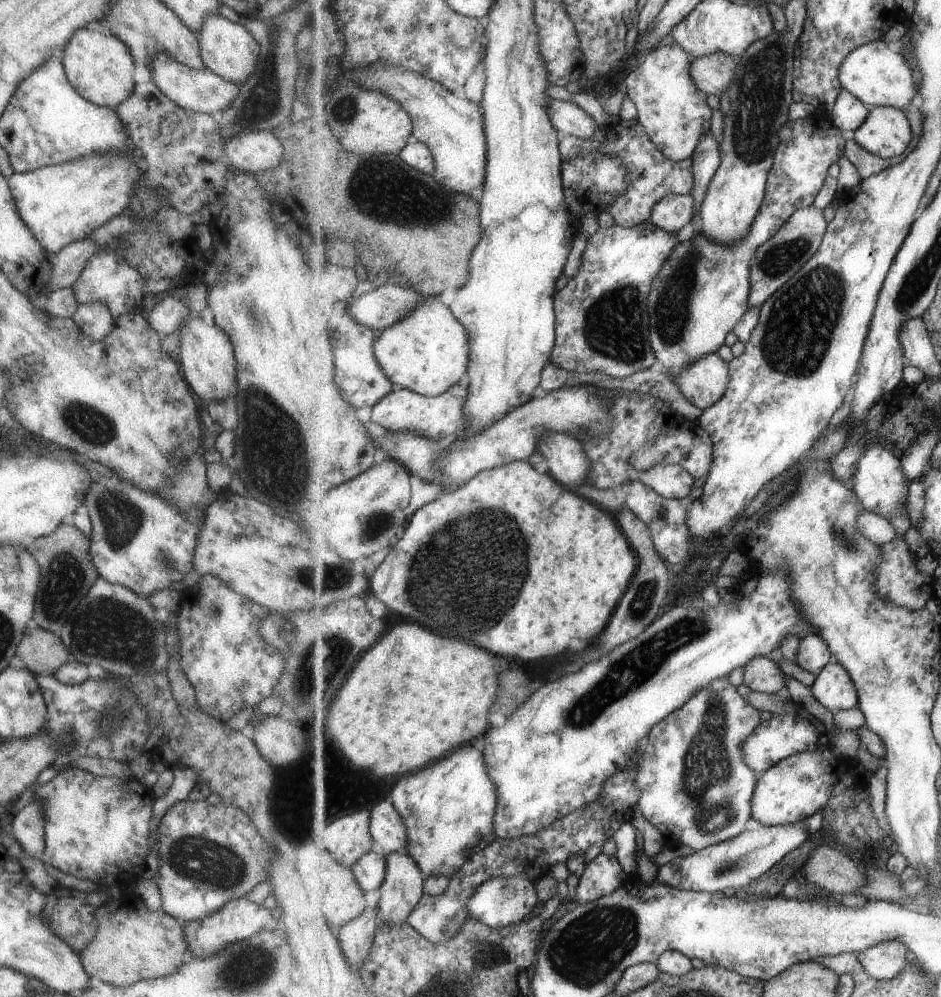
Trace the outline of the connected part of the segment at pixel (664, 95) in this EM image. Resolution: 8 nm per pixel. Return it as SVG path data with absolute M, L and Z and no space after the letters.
M677 41L654 48L644 58L644 62L631 71L624 79L624 90L637 105L638 121L645 127L651 140L674 161L693 158L703 135L709 133L713 109L707 104L706 92L703 92L692 77L691 63L694 59Z

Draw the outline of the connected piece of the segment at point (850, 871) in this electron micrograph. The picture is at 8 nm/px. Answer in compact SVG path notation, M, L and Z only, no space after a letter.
M820 845L800 868L800 874L810 883L839 894L858 894L866 885L866 874L859 872L855 862L837 848Z

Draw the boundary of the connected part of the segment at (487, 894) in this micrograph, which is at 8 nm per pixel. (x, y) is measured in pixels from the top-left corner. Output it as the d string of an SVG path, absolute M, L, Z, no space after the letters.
M513 874L510 877L489 879L472 895L468 902L468 909L471 911L472 918L483 922L483 924L501 928L507 928L527 920L527 916L531 914L530 911L537 901L533 884L534 880L526 874Z

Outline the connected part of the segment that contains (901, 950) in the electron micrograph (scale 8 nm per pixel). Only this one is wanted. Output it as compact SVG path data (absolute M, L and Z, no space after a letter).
M890 940L876 944L856 954L865 970L879 980L891 980L905 970L908 946L900 940Z

